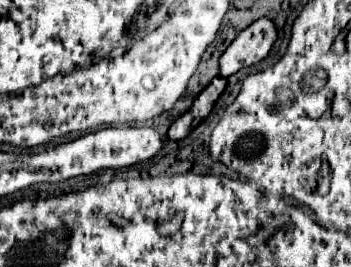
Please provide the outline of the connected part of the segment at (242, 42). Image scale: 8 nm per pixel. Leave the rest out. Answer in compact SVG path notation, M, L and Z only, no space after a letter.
M259 18L251 26L247 26L225 50L221 56L221 76L227 78L241 68L247 68L255 62L261 62L269 56L273 44L277 40L277 28L269 18Z

